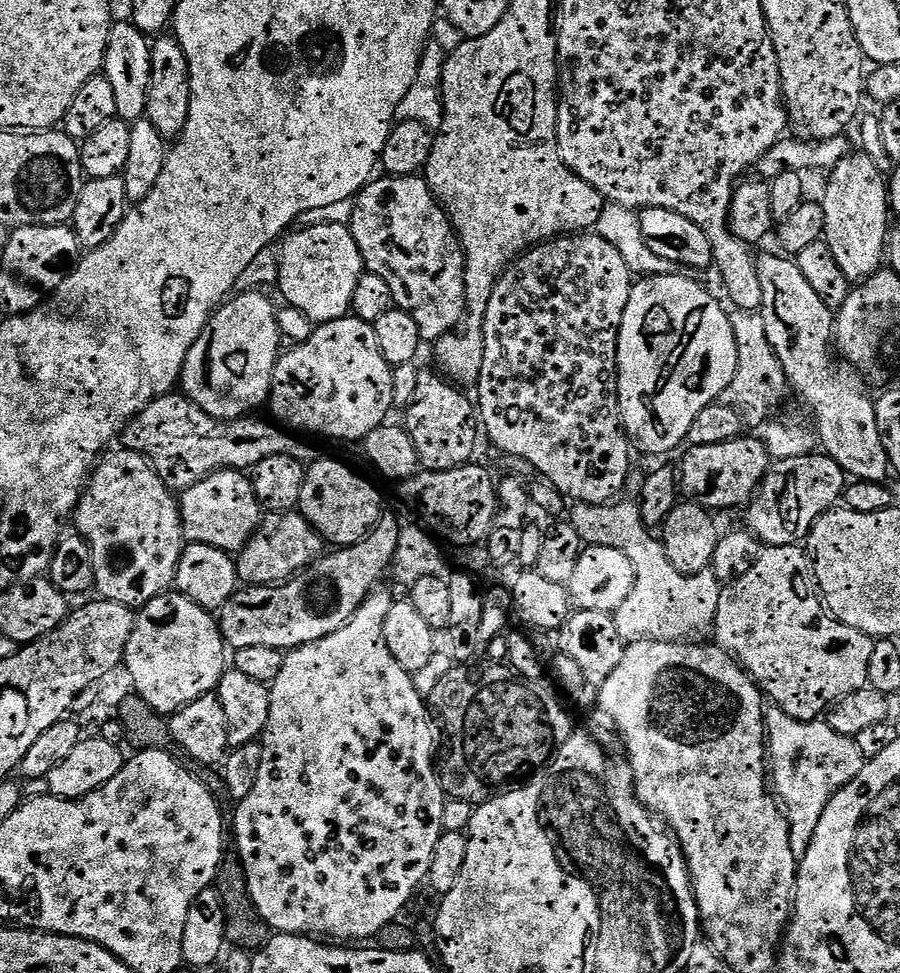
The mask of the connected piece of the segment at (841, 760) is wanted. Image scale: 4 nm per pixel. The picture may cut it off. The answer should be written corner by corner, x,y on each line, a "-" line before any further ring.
775,706
767,709
764,730
770,788
788,824
790,850
800,862
806,850
810,850
810,842
830,798
860,773
866,757
853,737
838,734
824,722
795,720

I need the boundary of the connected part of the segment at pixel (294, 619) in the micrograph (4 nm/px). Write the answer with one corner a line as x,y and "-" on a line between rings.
388,514
381,515
377,520
375,528
364,537
358,544
349,544
341,547
339,550
332,550
332,553
321,555
311,566
304,569
295,578
279,585
279,586
252,586
247,590
237,591
236,595
231,596
223,606
218,609
218,623
220,625
220,634
224,637
224,643
229,649
246,648
250,646
270,646
271,648
279,648
281,650
291,650
301,648
310,642
318,642
322,638
326,638
330,634
334,634
340,627
346,626
355,616
355,612
362,606
364,600
367,599
375,590
379,589
385,583
386,577
389,575
390,569
393,567
395,552
398,550
399,536
402,529
401,522
395,520

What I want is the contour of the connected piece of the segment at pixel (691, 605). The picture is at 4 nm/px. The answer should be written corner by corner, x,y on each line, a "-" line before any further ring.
633,499
622,500
606,505
578,502
571,507
568,516
585,545
610,546
621,550
630,562
634,562
634,588
613,613
619,636
628,644
632,643
632,632
644,632
644,640
664,642
664,636
682,636
688,642
707,629
709,631
715,625
721,598
722,585
717,575
708,576
711,567
690,576
675,570
666,558
663,543
641,523
639,503

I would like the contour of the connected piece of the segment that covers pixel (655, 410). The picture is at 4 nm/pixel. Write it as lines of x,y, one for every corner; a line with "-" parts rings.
652,276
649,280
633,283
629,302
626,304
625,316
622,318
620,333
617,338
617,390
620,391
620,418
624,431
633,441
636,440
648,452
656,456
664,456
672,452
681,443
687,441
690,426
694,426
694,418
706,410
706,406
717,403
723,397
726,386
734,378
734,370
738,366
738,350
734,342
734,330
729,313
703,288
684,276

